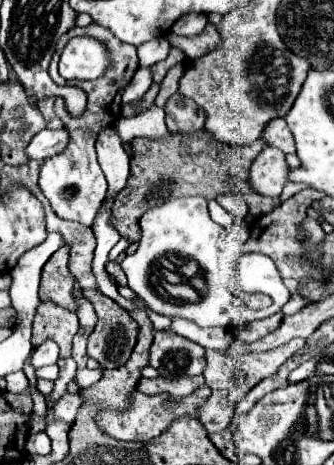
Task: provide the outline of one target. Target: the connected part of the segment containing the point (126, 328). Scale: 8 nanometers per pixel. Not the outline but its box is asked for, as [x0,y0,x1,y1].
[82,288,138,370]

